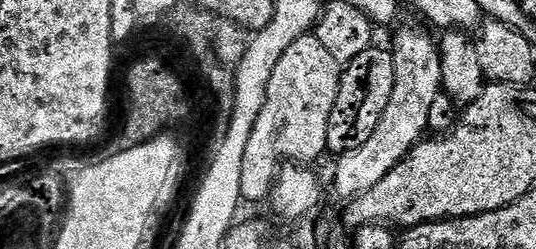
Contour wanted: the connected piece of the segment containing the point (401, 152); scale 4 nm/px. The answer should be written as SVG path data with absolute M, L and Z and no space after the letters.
M402 30L394 38L392 53L395 60L395 87L376 130L362 147L348 151L337 159L334 190L342 200L361 198L368 188L376 188L376 184L380 184L380 180L384 180L384 176L396 168L396 164L410 155L410 151L423 141L424 135L430 130L428 112L436 96L443 93L441 52L434 38L430 39L422 30Z

